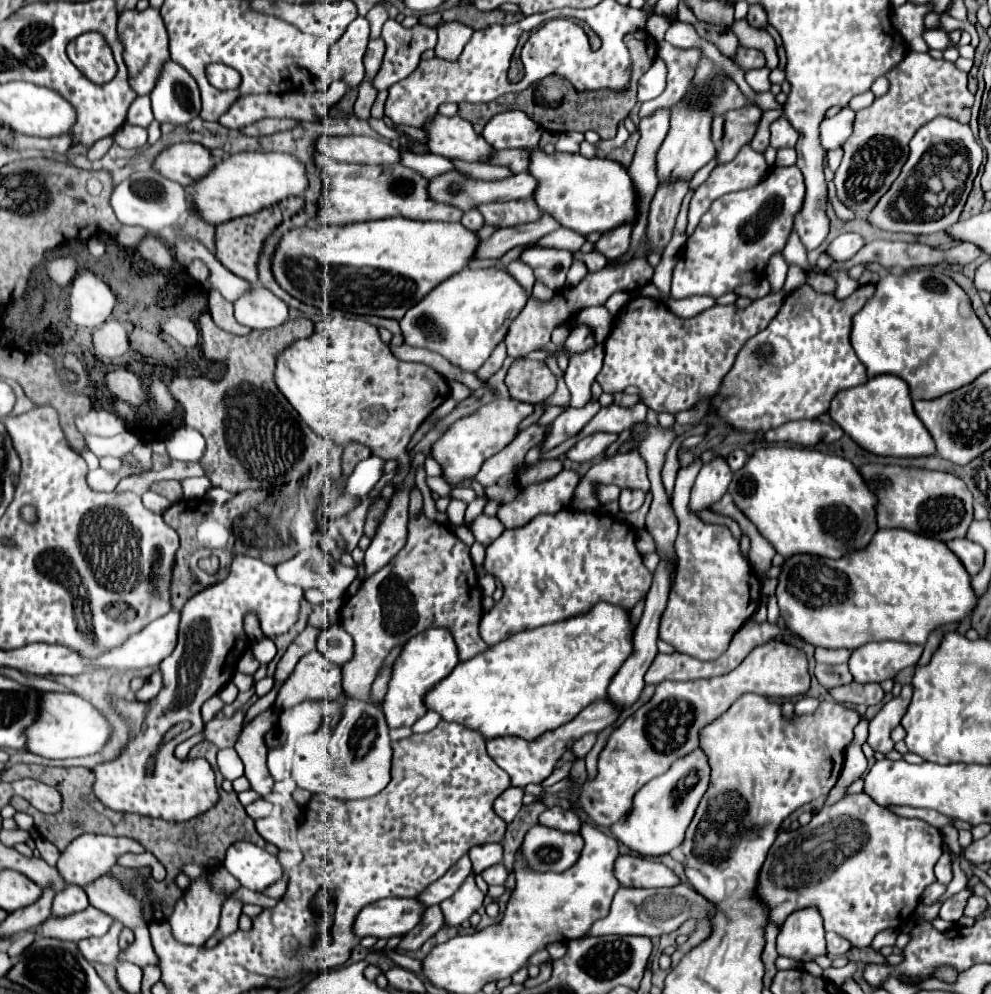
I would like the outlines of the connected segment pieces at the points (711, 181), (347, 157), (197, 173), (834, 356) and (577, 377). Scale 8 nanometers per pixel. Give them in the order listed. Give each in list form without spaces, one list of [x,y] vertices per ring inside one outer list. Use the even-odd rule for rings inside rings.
[[[744,145],[744,147],[740,149],[740,153],[734,157],[734,161],[730,161],[730,163],[726,163],[726,165],[722,165],[722,167],[716,167],[716,169],[710,173],[710,177],[698,187],[698,191],[694,191],[692,201],[690,201],[690,211],[688,211],[688,227],[686,227],[686,233],[688,233],[688,235],[694,233],[696,225],[700,223],[700,217],[710,209],[712,201],[716,201],[718,197],[722,197],[722,195],[726,195],[726,193],[732,193],[732,191],[740,191],[740,189],[748,189],[748,187],[758,185],[758,183],[768,175],[768,171],[770,171],[770,167],[766,165],[764,155],[756,153],[750,145]]]
[[[322,135],[316,141],[316,151],[346,163],[380,165],[400,161],[398,149],[394,149],[390,143],[364,135]]]
[[[178,143],[166,147],[154,161],[152,169],[168,179],[190,187],[196,179],[202,179],[214,167],[214,159],[200,143]]]
[[[808,283],[790,293],[774,321],[770,321],[770,325],[756,337],[748,339],[746,347],[742,347],[742,351],[738,353],[736,363],[724,377],[718,393],[718,397],[724,399],[716,399],[718,415],[738,431],[758,431],[758,429],[768,431],[788,421],[816,419],[818,415],[828,411],[830,401],[838,391],[866,383],[868,381],[866,369],[850,345],[850,329],[854,313],[858,313],[864,307],[872,293],[874,285],[864,285],[858,287],[848,299],[838,301],[834,299],[834,295],[816,293]],[[758,345],[772,345],[772,353],[764,359],[758,359]]]
[[[594,345],[590,351],[584,351],[582,355],[568,355],[568,359],[570,365],[566,369],[564,381],[572,393],[570,407],[584,407],[592,399],[590,387],[602,369],[604,347]]]

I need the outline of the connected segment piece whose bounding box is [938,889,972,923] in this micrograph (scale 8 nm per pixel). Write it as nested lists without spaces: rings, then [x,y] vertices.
[[[964,889],[964,891],[960,891],[960,893],[956,893],[956,895],[952,895],[952,899],[950,901],[944,901],[944,905],[942,905],[942,909],[940,909],[940,919],[944,919],[944,921],[950,921],[950,923],[956,923],[960,917],[962,917],[962,911],[964,911],[964,903],[966,903],[966,899],[970,897],[972,893],[968,891],[968,889]]]

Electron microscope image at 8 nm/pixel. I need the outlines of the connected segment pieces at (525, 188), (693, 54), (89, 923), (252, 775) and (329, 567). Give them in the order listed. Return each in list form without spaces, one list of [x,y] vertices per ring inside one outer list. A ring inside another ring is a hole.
[[[448,171],[448,173],[442,173],[442,175],[432,177],[428,181],[430,199],[434,199],[438,203],[446,203],[450,207],[458,207],[460,211],[476,209],[478,205],[490,203],[490,201],[530,199],[534,195],[534,189],[536,189],[536,181],[528,173],[518,173],[518,175],[512,175],[512,177],[506,177],[506,179],[498,179],[498,181],[482,181],[482,179],[474,179],[474,177],[462,175],[458,171]]]
[[[662,41],[658,43],[658,57],[664,59],[666,69],[668,69],[666,91],[656,99],[646,101],[640,109],[640,117],[646,117],[660,107],[674,107],[674,103],[678,103],[686,95],[690,81],[694,77],[696,65],[702,59],[702,51],[700,49],[676,49],[670,43]]]
[[[88,905],[84,911],[76,911],[74,915],[68,915],[68,917],[50,915],[50,919],[38,925],[34,933],[42,937],[54,937],[54,939],[78,943],[80,939],[100,937],[108,929],[110,929],[110,915]]]
[[[272,707],[262,711],[258,717],[254,717],[250,723],[244,725],[242,733],[238,735],[238,741],[234,745],[236,753],[240,755],[242,763],[244,763],[244,775],[248,777],[252,789],[250,791],[242,791],[238,793],[240,803],[246,807],[252,801],[266,797],[272,791],[274,779],[266,769],[266,745],[264,745],[264,733],[268,729],[272,729],[278,723],[278,711],[274,711]],[[258,793],[260,795],[258,795]]]
[[[320,547],[306,549],[296,557],[274,567],[278,579],[284,583],[310,589],[318,587],[324,591],[324,597],[340,599],[350,583],[356,579],[356,567],[344,567],[340,561],[334,561]]]

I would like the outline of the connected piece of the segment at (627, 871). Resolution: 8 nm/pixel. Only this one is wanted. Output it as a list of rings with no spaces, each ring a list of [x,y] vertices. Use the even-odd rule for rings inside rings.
[[[618,855],[614,877],[622,887],[672,887],[680,883],[666,865],[634,855]]]

